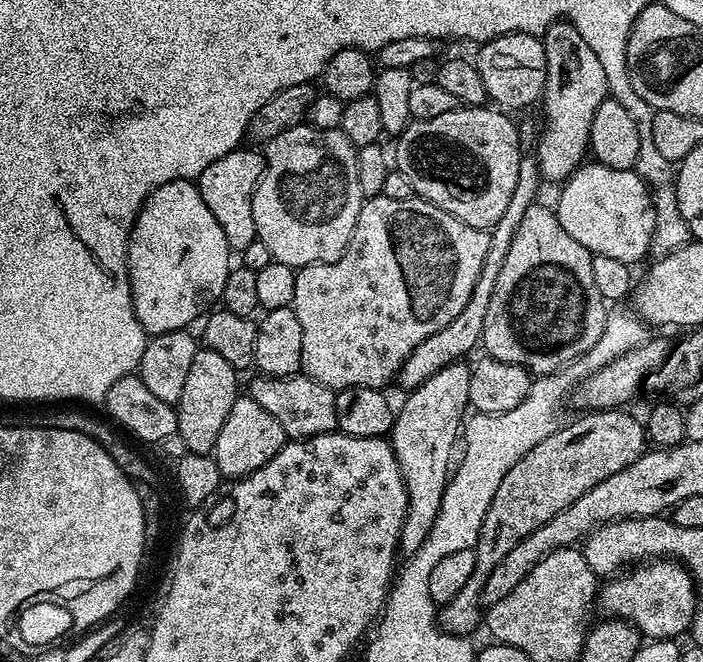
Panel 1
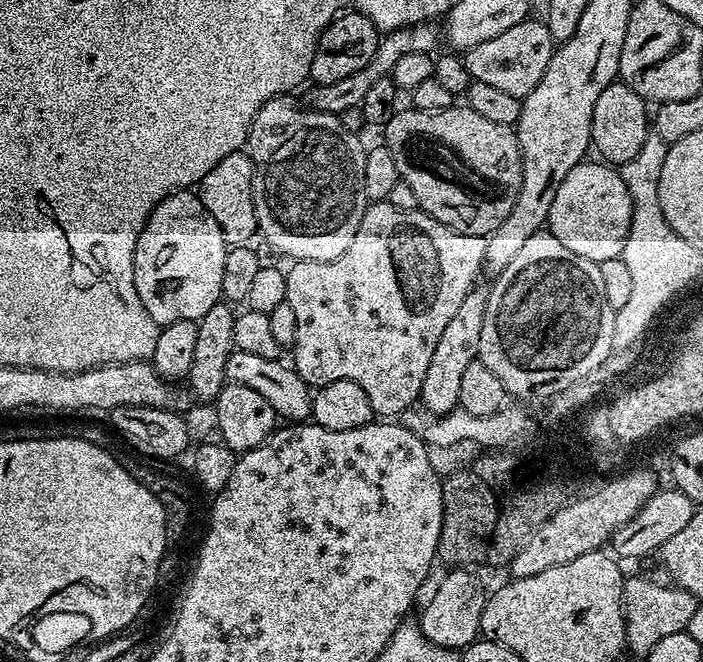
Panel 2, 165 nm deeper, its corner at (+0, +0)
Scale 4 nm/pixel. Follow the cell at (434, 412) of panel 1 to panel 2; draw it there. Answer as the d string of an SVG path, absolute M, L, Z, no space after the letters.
M477 286L466 298L462 298L462 306L450 318L442 338L438 338L438 347L430 357L430 366L426 369L426 378L422 378L422 390L419 403L423 411L429 414L443 414L451 412L460 403L458 398L462 386L462 377L470 366L479 357L478 342L482 342L482 318L486 314L488 305L488 288Z

